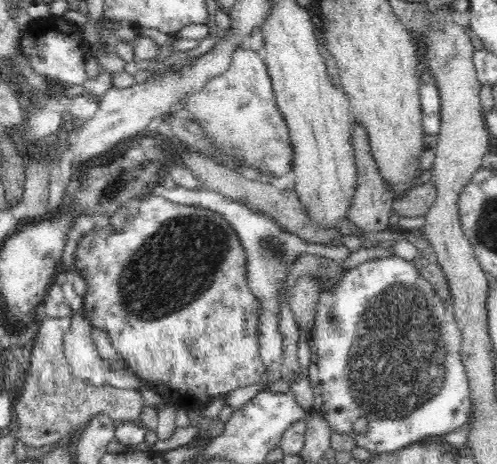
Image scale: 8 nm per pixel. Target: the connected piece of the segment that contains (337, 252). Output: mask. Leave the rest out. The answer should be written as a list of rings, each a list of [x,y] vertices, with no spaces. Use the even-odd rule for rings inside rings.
[[[161,183],[154,185],[149,190],[149,195],[161,196],[169,202],[182,206],[200,207],[218,213],[237,232],[237,237],[241,239],[241,245],[245,247],[245,257],[248,267],[248,286],[251,286],[252,293],[256,295],[261,303],[261,322],[258,326],[258,345],[260,357],[267,368],[265,372],[265,382],[277,382],[282,378],[280,372],[281,356],[283,356],[283,335],[279,330],[280,326],[280,301],[279,294],[284,290],[287,272],[293,260],[297,260],[304,255],[330,258],[341,263],[351,255],[351,250],[345,246],[329,246],[325,244],[311,244],[282,229],[281,225],[273,218],[265,214],[252,211],[245,205],[239,204],[213,190],[189,190],[181,187],[167,189]]]

